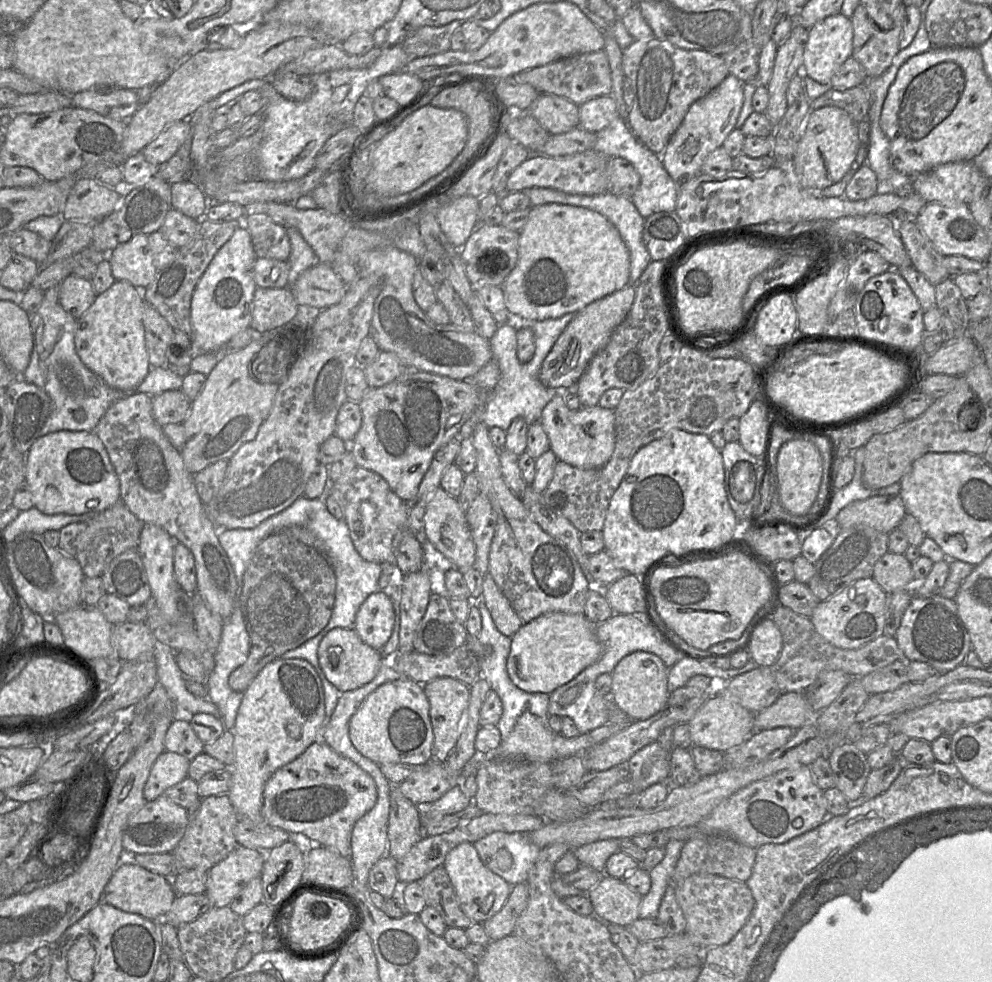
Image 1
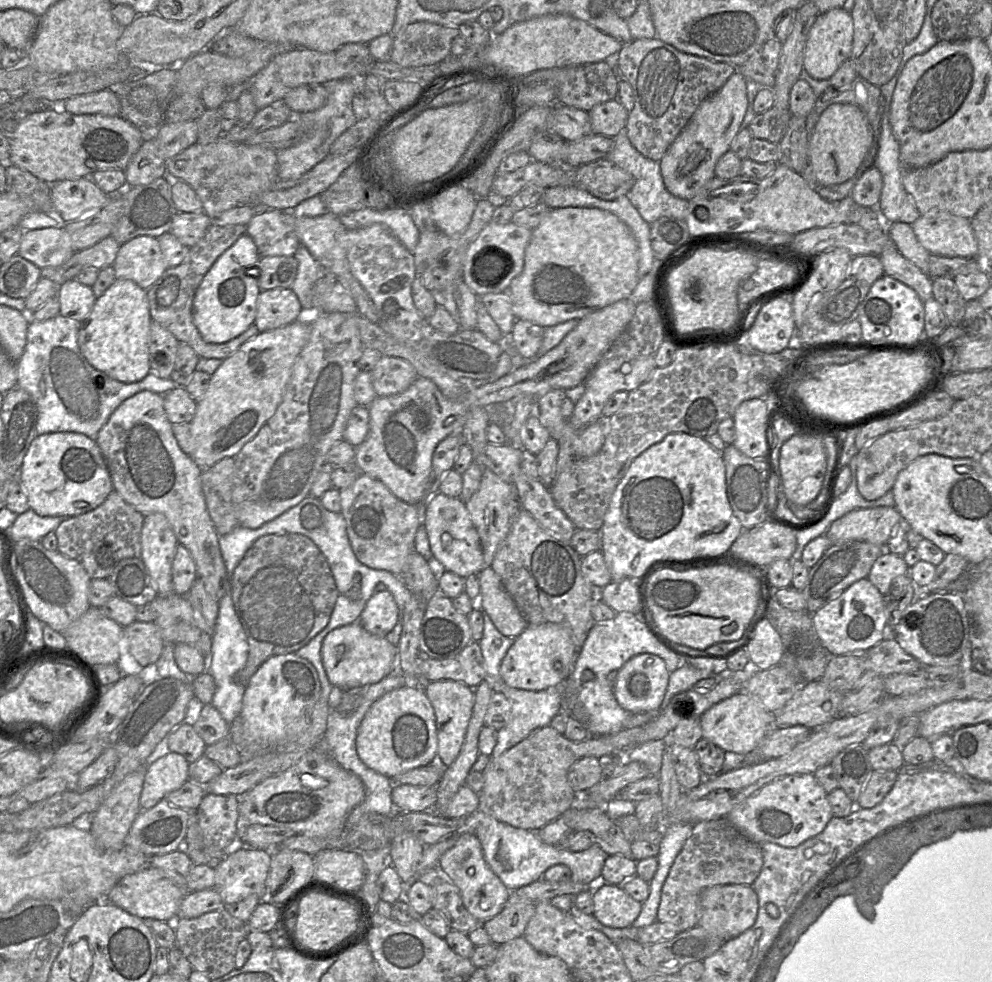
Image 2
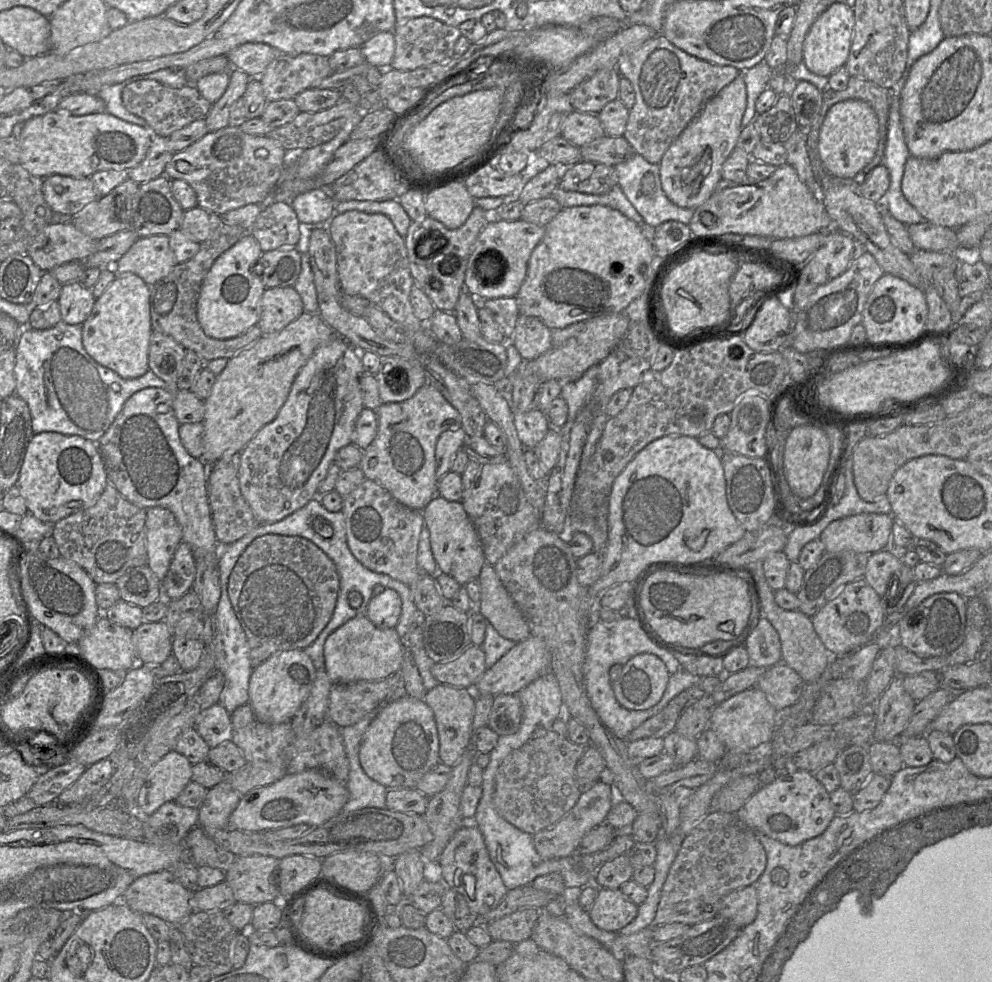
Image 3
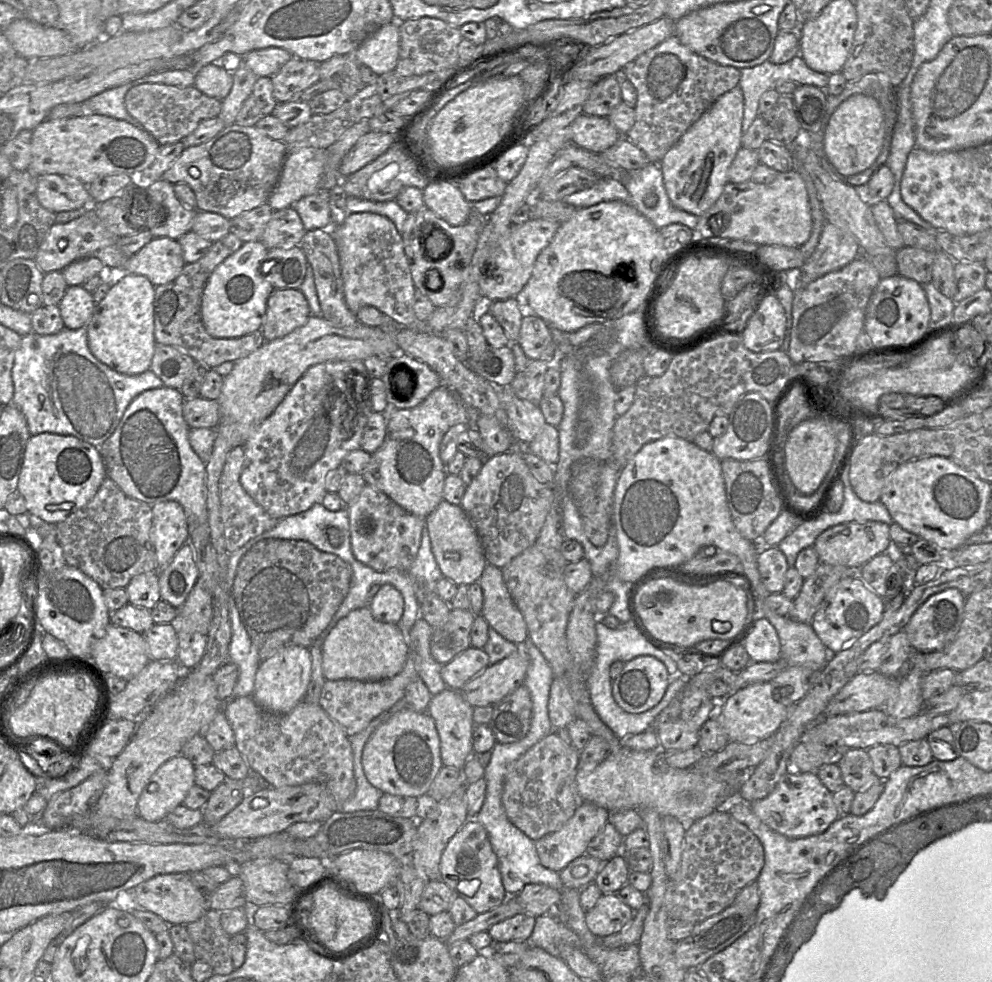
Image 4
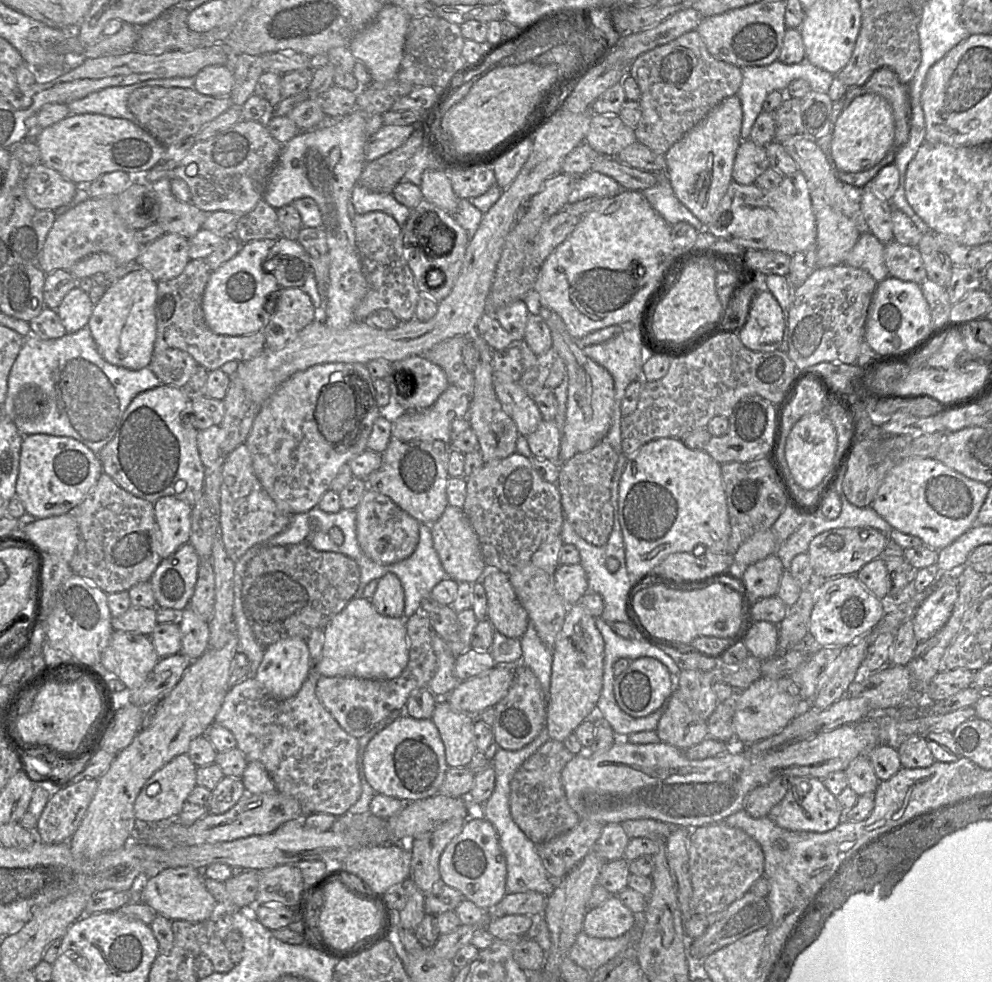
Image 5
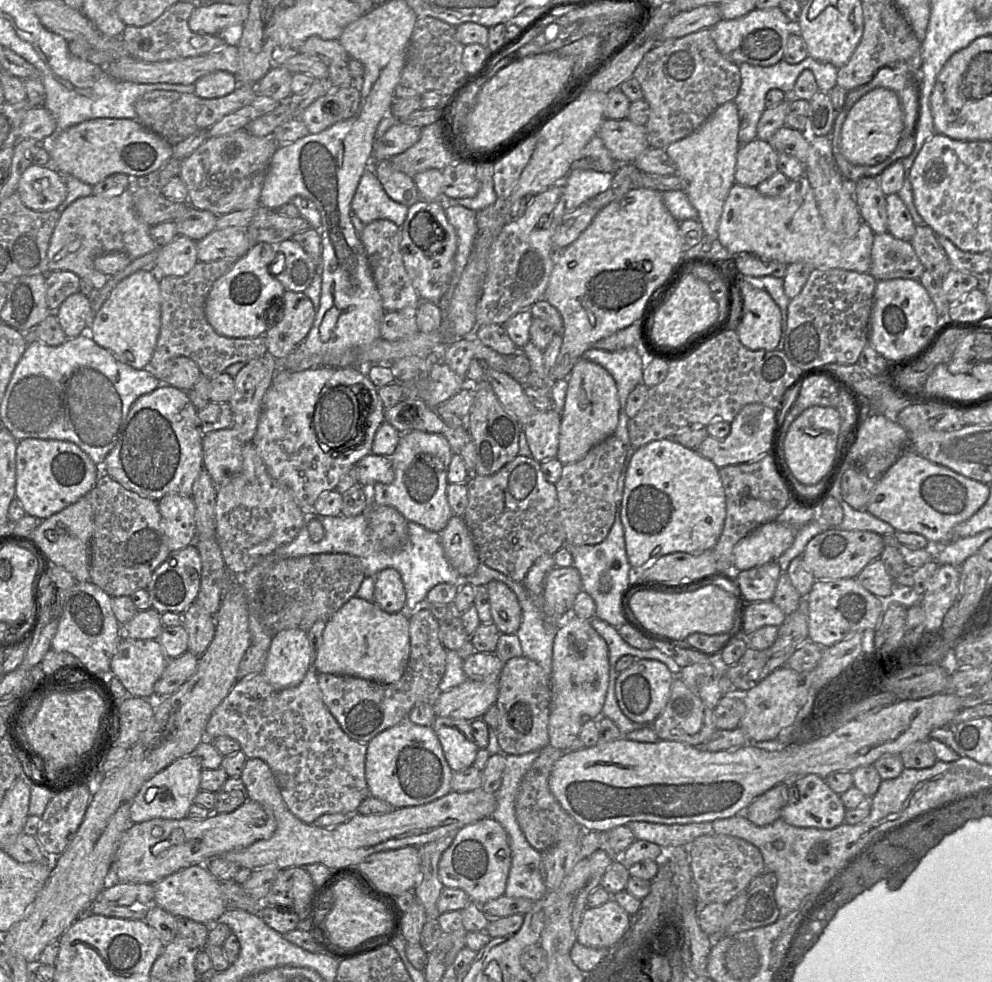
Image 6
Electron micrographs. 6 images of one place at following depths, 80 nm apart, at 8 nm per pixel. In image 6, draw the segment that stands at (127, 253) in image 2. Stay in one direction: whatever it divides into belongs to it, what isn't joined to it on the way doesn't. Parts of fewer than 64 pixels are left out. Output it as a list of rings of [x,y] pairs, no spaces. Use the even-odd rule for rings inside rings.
[[[177,236],[170,243],[157,248],[157,253],[155,272],[159,276],[183,276],[198,262],[197,244],[186,236]]]

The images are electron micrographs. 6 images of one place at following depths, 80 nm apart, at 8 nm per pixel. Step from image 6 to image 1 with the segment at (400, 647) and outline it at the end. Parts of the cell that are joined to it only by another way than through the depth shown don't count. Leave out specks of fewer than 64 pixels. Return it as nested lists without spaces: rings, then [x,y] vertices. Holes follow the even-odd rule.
[[[334,628],[321,640],[318,660],[327,680],[341,693],[355,690],[369,683],[378,673],[382,663],[381,651],[364,643],[354,628]]]

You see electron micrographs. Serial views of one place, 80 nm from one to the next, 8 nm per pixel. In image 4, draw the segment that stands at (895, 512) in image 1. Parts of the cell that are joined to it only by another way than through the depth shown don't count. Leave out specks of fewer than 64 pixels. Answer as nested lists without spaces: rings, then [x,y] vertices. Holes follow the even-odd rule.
[[[883,522],[842,523],[822,532],[816,538],[813,547],[817,552],[819,563],[860,569],[873,557],[890,550],[891,539],[889,530],[890,526]]]

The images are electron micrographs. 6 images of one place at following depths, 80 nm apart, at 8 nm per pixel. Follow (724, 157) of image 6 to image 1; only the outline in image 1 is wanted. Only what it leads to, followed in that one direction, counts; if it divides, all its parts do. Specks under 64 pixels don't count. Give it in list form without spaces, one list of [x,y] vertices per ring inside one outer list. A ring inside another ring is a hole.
[[[728,75],[716,88],[689,108],[661,155],[663,166],[674,181],[682,182],[702,174],[701,168],[706,157],[722,147],[728,135],[735,129],[743,106],[743,84],[735,76]]]

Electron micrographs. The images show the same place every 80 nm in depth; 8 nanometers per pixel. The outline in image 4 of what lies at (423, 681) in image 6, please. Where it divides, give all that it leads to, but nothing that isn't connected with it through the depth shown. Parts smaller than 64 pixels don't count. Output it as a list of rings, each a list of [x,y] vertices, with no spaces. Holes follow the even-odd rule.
[[[411,651],[402,670],[392,678],[378,681],[354,679],[326,680],[321,691],[319,705],[327,715],[350,737],[361,732],[384,711],[404,698],[409,683],[418,678]]]

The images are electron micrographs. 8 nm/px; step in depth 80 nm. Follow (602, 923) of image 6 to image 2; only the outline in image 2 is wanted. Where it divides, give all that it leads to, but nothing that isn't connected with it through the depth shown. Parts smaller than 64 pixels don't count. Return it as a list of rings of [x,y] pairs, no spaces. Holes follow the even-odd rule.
[[[600,881],[593,886],[593,916],[610,928],[632,926],[640,914],[642,903],[633,899],[621,885]]]

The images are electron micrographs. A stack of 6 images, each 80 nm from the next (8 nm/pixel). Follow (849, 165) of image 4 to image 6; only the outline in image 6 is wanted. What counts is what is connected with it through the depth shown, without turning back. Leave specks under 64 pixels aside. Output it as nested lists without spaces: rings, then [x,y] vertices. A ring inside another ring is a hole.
[[[886,88],[874,89],[861,97],[849,111],[841,129],[841,153],[855,165],[880,164],[896,149],[902,130],[902,109],[897,95]]]

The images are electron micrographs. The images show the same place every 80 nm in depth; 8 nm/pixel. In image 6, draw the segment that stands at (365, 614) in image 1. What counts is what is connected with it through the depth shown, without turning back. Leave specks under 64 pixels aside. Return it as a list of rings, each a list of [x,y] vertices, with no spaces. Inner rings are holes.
[[[386,568],[375,576],[373,601],[385,612],[403,612],[406,605],[406,590],[400,573]]]

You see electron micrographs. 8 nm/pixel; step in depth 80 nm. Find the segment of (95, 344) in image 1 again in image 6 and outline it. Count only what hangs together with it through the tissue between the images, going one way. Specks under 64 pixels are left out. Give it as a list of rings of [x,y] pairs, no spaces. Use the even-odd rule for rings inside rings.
[[[137,271],[122,279],[92,319],[88,334],[116,360],[135,369],[149,366],[161,327],[159,275]]]

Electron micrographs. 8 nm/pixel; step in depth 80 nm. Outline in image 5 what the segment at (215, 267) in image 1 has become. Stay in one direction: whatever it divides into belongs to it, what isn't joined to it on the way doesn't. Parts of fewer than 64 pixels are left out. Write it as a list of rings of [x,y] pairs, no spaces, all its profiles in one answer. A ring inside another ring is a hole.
[[[256,240],[242,244],[233,258],[212,273],[202,299],[204,320],[212,332],[225,336],[242,336],[262,331],[266,326],[273,295],[280,289],[285,289],[279,286],[271,271],[266,272],[263,268],[275,242]]]

